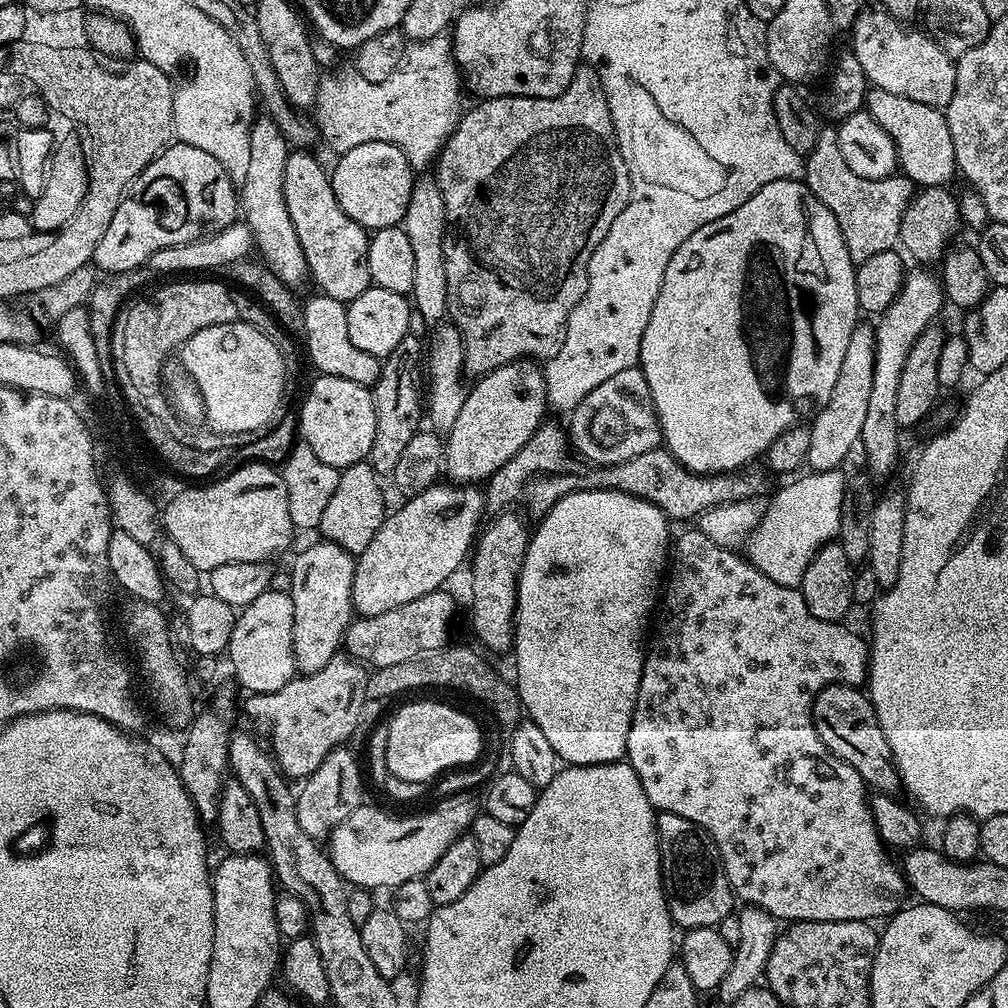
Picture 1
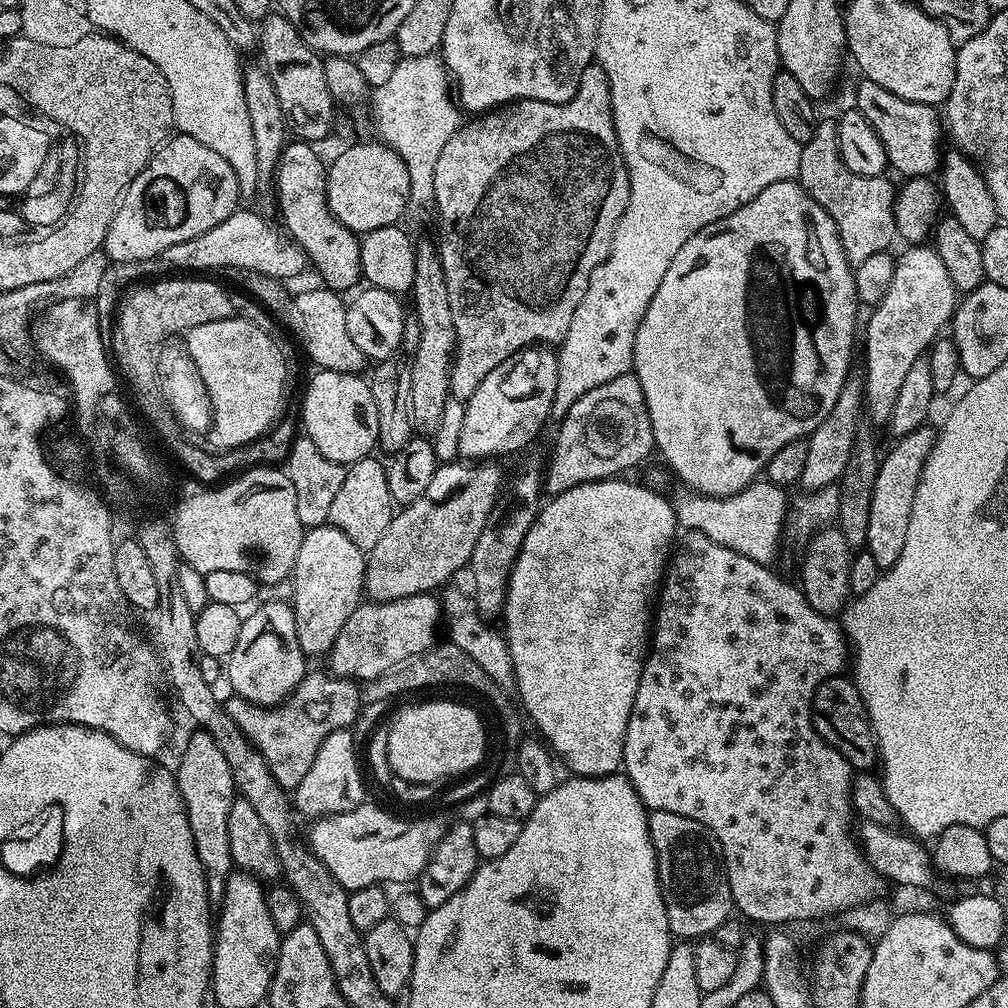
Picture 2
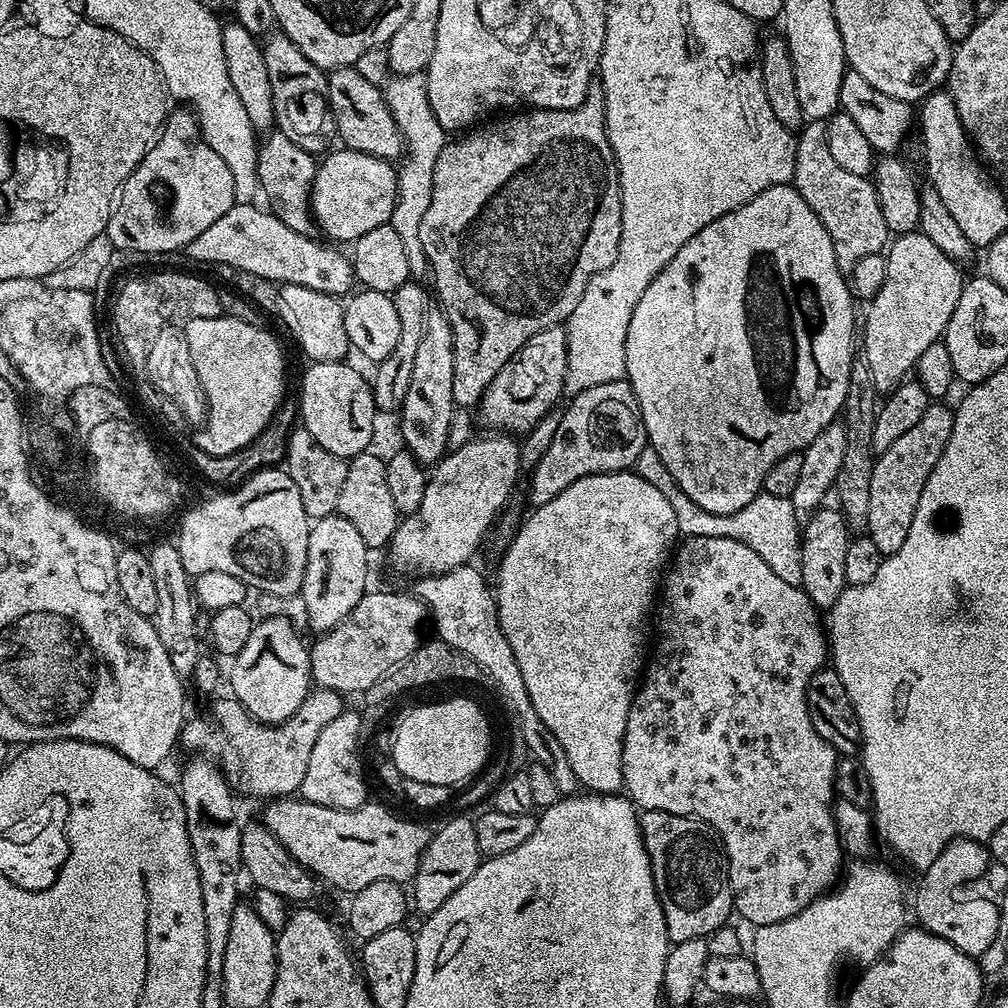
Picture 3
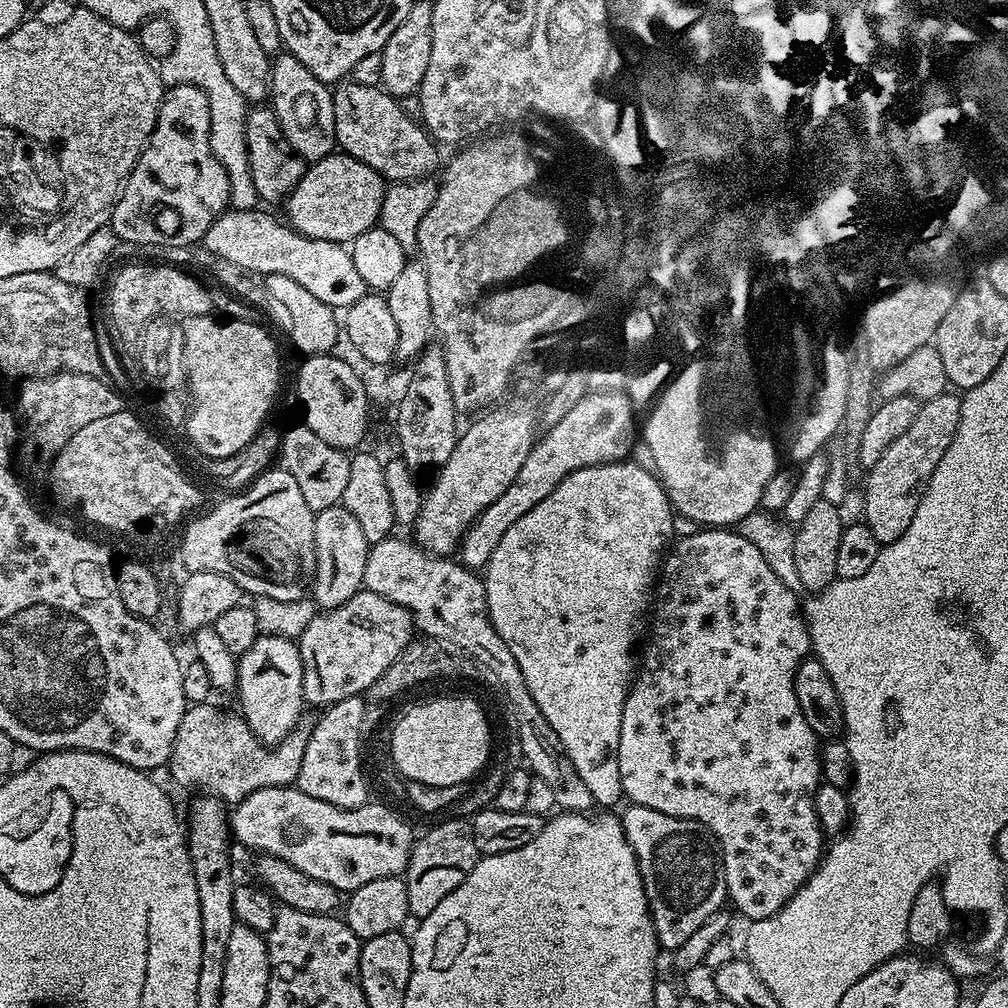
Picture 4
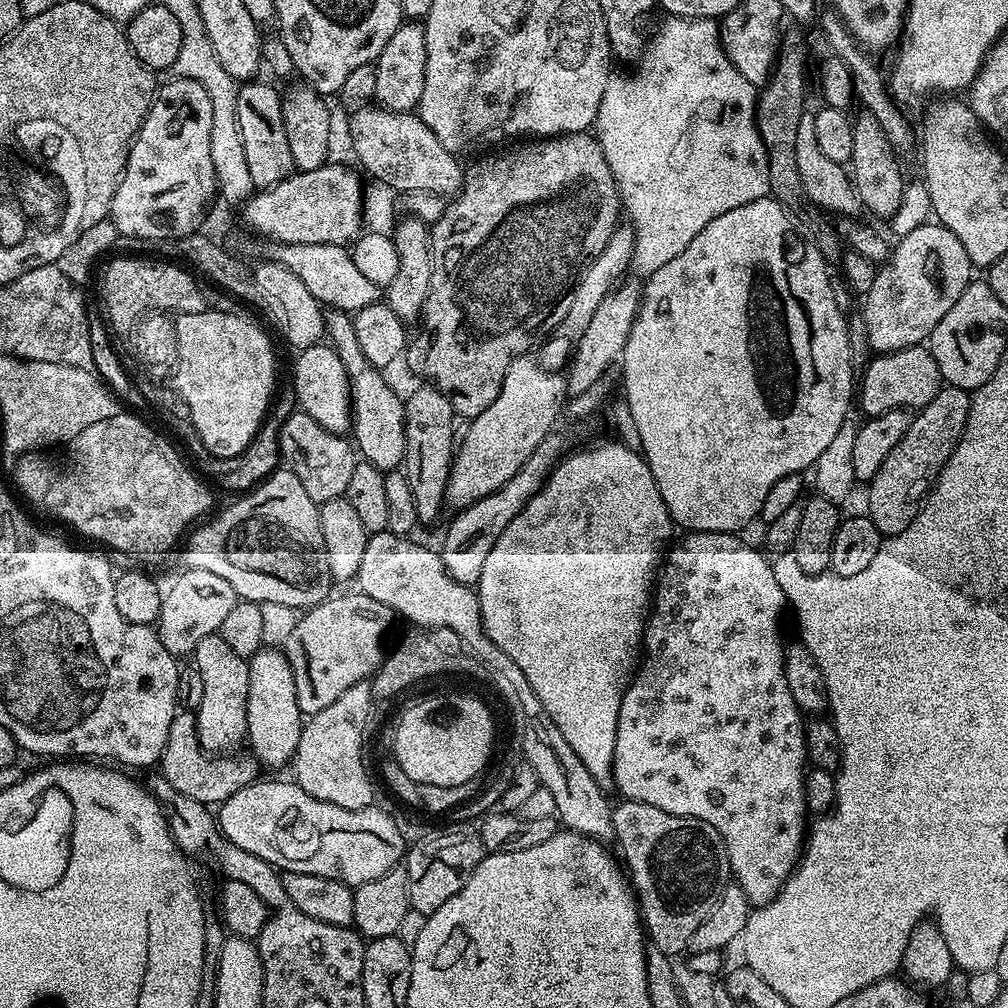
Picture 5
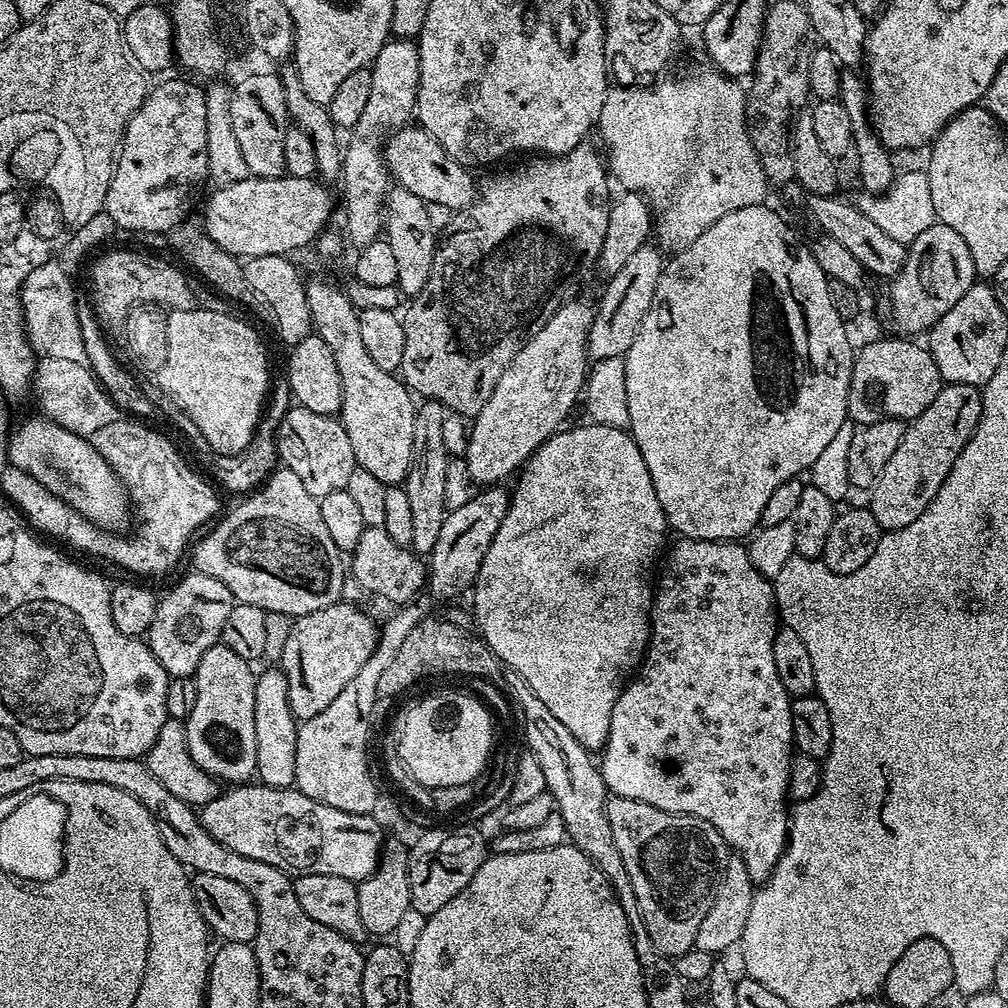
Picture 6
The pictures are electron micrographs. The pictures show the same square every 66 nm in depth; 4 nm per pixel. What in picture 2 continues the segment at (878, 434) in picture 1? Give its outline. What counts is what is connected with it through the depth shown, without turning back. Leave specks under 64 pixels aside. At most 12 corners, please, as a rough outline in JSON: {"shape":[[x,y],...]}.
{"shape":[[911,245],[864,336],[867,419],[888,421],[910,366],[951,321],[956,287]]}

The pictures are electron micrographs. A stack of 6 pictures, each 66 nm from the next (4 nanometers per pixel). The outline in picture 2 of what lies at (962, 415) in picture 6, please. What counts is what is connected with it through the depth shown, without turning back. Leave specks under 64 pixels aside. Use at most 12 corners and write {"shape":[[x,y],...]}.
{"shape":[[925,424],[879,461],[865,551],[882,570],[906,544],[936,444]]}

